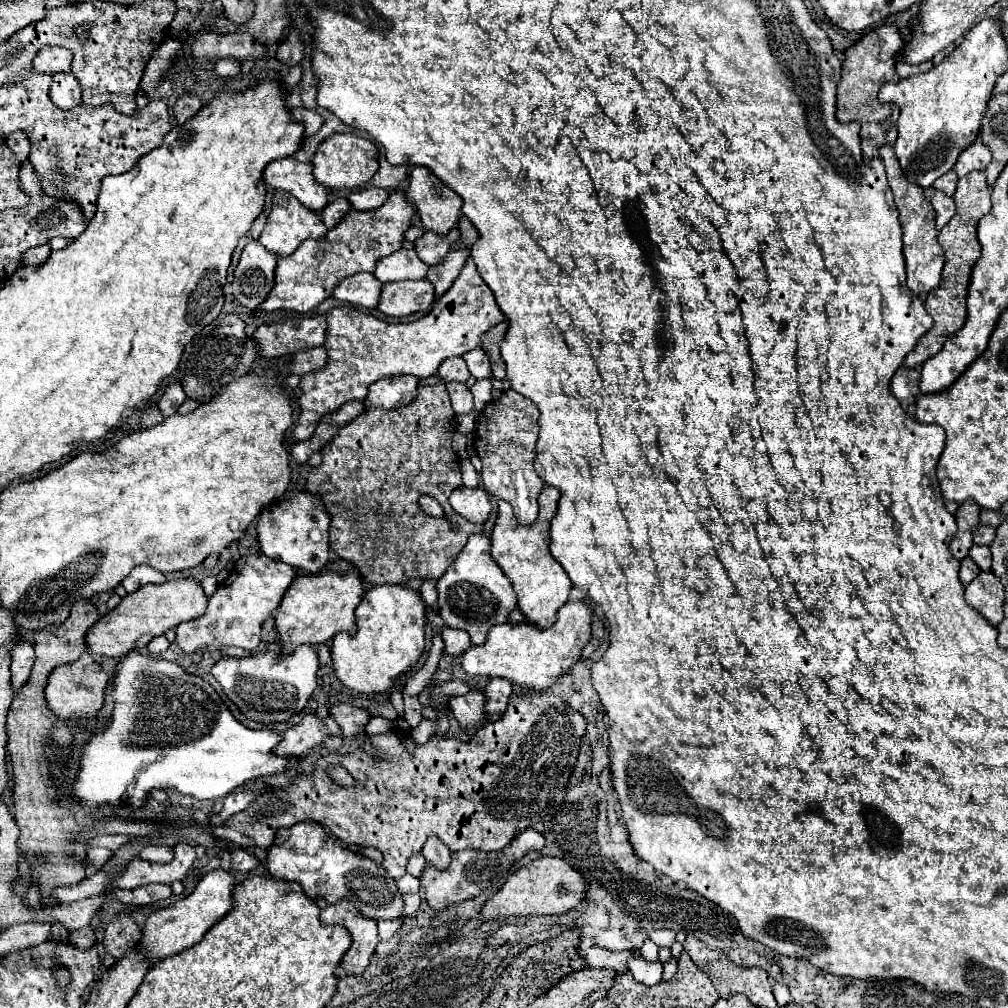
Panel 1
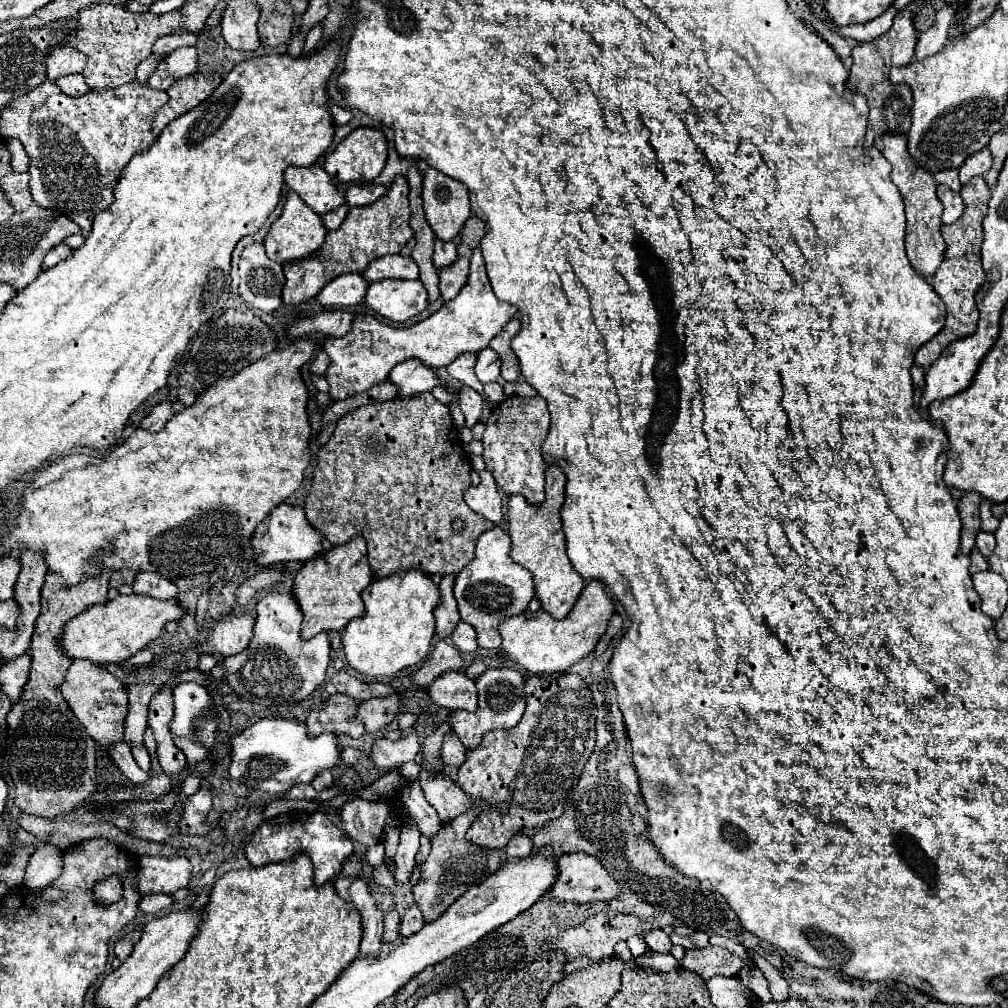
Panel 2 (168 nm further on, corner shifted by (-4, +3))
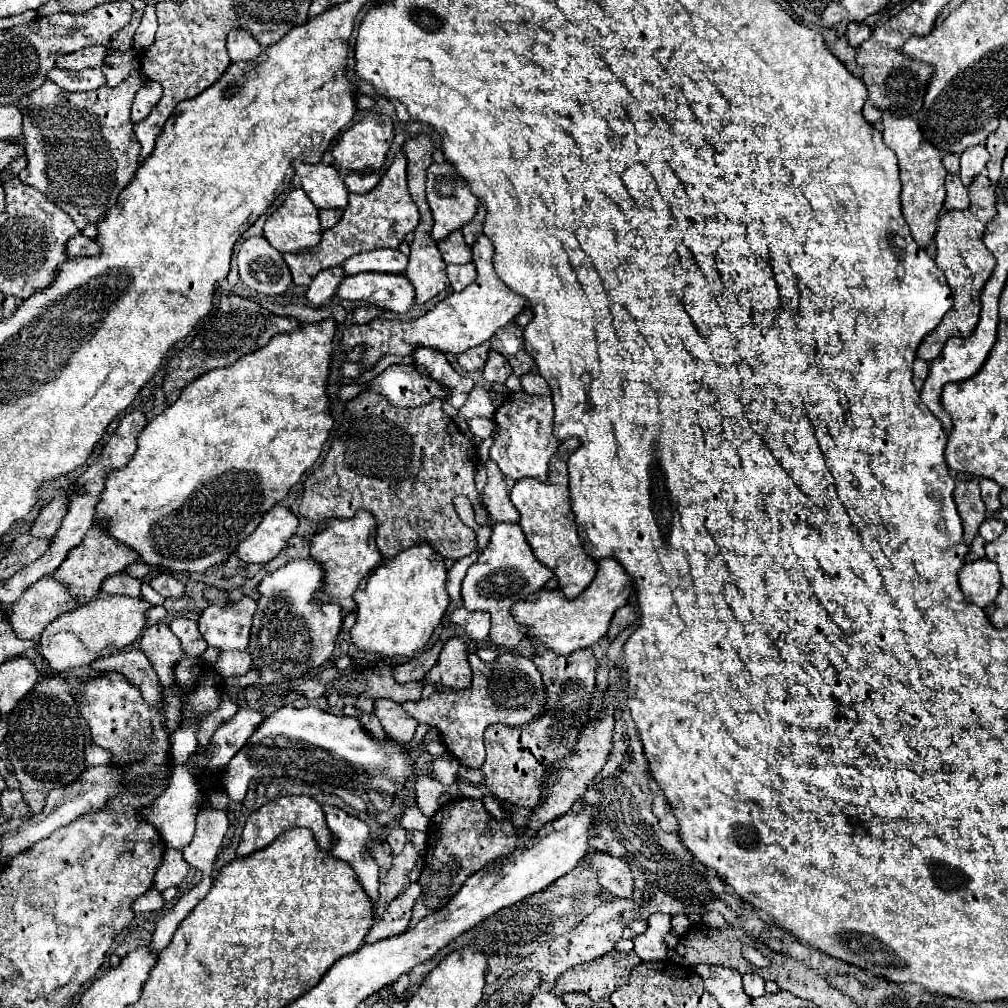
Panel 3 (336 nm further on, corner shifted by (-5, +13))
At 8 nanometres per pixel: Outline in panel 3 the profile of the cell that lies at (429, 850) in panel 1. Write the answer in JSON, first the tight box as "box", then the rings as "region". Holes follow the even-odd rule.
{"box":[344,706,388,742],"region":[[[345,706],[344,715],[355,717],[361,725],[372,735],[375,741],[385,742],[388,739],[387,734],[383,730],[379,719],[372,713],[364,713],[352,706]]]}

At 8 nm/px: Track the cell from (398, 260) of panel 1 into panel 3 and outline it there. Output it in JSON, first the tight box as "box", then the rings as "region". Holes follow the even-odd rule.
{"box":[343,250,409,274],"region":[[[371,250],[349,258],[343,268],[347,274],[361,272],[405,272],[409,258],[401,250]]]}

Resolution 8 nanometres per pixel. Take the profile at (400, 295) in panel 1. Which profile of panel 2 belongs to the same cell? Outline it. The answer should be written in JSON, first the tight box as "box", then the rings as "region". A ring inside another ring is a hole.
{"box":[364,280,428,322],"region":[[[380,280],[368,286],[364,304],[392,322],[404,322],[428,306],[428,292],[418,280]]]}

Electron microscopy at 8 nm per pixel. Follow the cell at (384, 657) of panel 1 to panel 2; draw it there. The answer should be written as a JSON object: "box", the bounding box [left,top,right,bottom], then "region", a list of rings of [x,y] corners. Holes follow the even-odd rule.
{"box":[342,570,440,678],"region":[[[404,570],[390,574],[388,578],[378,578],[368,588],[362,590],[362,600],[366,606],[364,616],[350,620],[342,632],[344,654],[348,658],[348,664],[356,672],[368,678],[392,678],[396,672],[408,666],[416,666],[426,658],[434,636],[434,608],[440,602],[438,586],[432,582],[428,574],[424,574],[422,570]]]}

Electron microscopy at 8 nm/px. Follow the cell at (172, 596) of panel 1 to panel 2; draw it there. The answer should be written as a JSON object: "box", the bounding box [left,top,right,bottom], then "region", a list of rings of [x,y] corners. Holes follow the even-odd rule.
{"box":[58,594,184,664],"region":[[[130,594],[130,596],[118,596],[114,600],[108,600],[106,604],[96,604],[78,618],[72,618],[64,624],[64,630],[58,638],[58,646],[62,654],[76,660],[90,660],[96,664],[120,664],[134,656],[138,650],[146,648],[152,640],[156,640],[164,632],[164,624],[172,620],[180,620],[184,616],[184,610],[180,608],[178,600],[156,600],[150,596]]]}

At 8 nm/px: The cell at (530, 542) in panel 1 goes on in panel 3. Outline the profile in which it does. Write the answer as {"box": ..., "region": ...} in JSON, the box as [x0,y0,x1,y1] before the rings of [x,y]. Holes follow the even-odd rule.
{"box":[509,438,597,600],"region":[[[577,438],[563,440],[559,444],[557,452],[553,454],[551,462],[549,462],[549,476],[547,476],[547,480],[545,482],[537,482],[537,480],[523,478],[523,480],[515,482],[515,486],[513,486],[511,494],[509,494],[513,506],[521,514],[519,526],[523,528],[527,544],[531,546],[533,554],[537,556],[537,560],[553,572],[553,576],[557,578],[557,590],[563,592],[565,598],[569,598],[569,600],[577,598],[577,594],[587,588],[587,584],[595,578],[595,570],[597,570],[597,562],[591,560],[583,552],[583,546],[581,546],[579,536],[577,536],[575,516],[573,516],[571,506],[569,506],[567,458],[577,448],[579,448],[579,440]]]}

